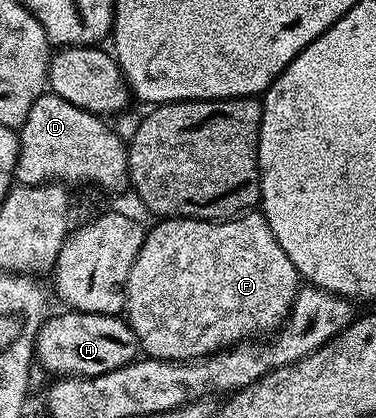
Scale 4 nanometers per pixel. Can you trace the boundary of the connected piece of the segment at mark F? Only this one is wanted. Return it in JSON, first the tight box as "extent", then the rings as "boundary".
{"extent":[125,210,301,360],"boundary":[[[248,210],[234,218],[225,220],[192,220],[190,218],[163,218],[152,228],[146,229],[143,245],[133,262],[133,270],[129,270],[127,279],[125,319],[139,339],[139,347],[152,360],[196,360],[214,352],[222,352],[232,344],[242,344],[252,338],[263,338],[274,333],[291,313],[295,295],[299,293],[301,277],[299,271],[289,262],[289,254],[281,250],[281,242],[273,238],[273,230],[269,230],[269,222],[262,211]]]}

